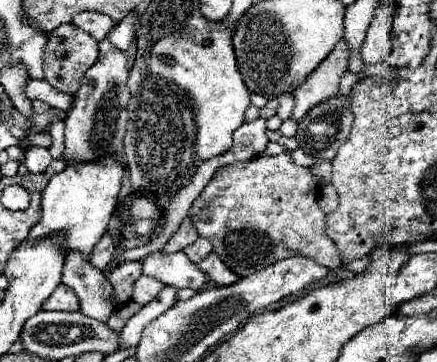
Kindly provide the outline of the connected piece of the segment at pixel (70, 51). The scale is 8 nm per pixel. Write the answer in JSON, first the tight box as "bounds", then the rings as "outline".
{"bounds":[45,24,99,94],"outline":[[[63,24],[49,34],[47,54],[45,54],[45,80],[53,88],[57,88],[65,94],[75,94],[81,78],[95,64],[97,56],[99,56],[97,42],[89,34],[85,34],[83,30],[79,30],[73,24]]]}

